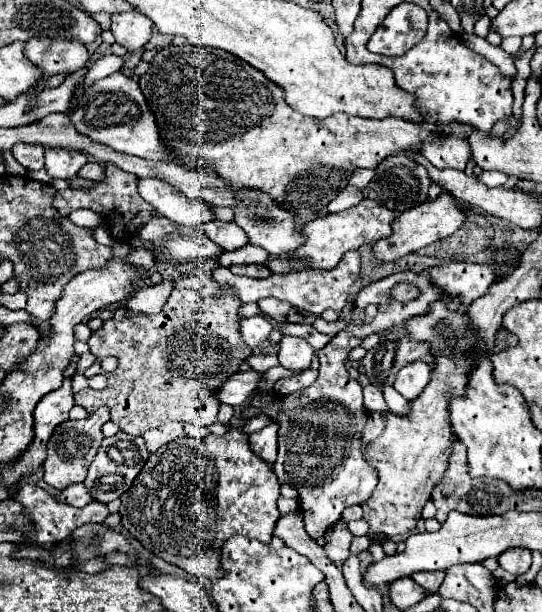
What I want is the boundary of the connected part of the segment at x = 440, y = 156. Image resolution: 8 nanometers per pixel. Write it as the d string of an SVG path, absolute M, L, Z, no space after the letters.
M451 122L449 126L437 128L437 140L423 142L421 154L435 166L435 168L457 168L465 170L465 164L471 156L469 148L469 134L473 126L461 126L459 122Z

